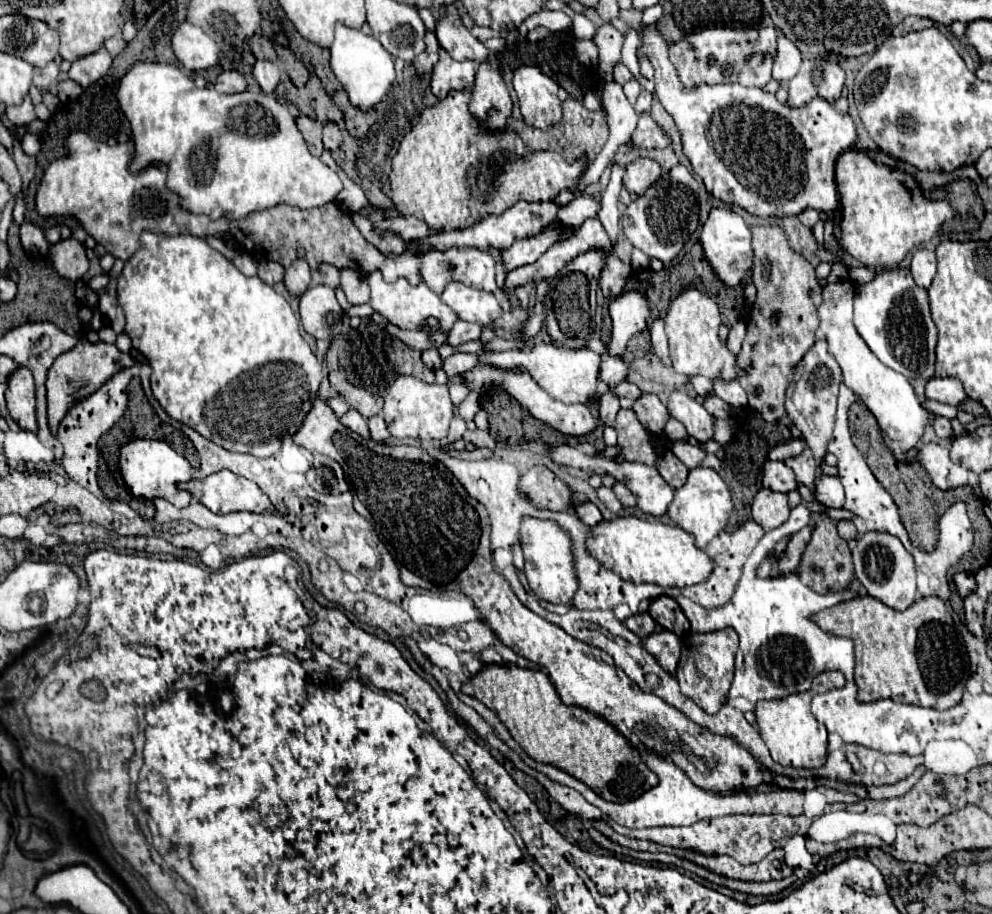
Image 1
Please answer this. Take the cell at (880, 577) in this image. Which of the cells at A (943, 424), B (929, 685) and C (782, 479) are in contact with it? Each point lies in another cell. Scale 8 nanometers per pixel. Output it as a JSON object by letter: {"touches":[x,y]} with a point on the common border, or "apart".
{"A":"apart","B":{"touches":[887,605]},"C":"apart"}

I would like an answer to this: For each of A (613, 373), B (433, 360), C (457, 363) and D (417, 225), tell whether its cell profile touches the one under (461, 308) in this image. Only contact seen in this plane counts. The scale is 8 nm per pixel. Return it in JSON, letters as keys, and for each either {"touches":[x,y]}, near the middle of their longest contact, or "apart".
{"A":"apart","B":"apart","C":"apart","D":"apart"}

